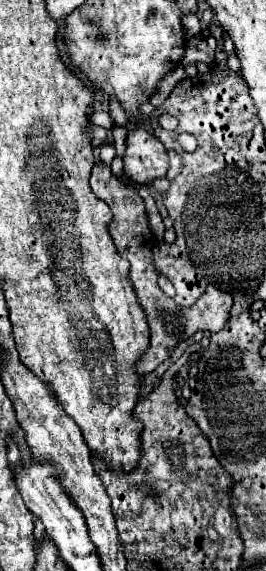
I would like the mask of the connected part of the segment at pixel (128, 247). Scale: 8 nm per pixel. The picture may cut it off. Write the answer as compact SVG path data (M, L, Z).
M97 163L93 167L93 173L91 173L91 189L93 193L103 199L109 207L111 207L111 213L113 213L113 219L109 223L109 233L111 233L111 239L119 251L119 255L123 255L129 263L131 263L131 269L129 269L129 281L137 293L137 299L139 299L139 305L143 307L145 311L145 317L147 317L147 323L149 323L149 331L151 331L151 337L149 337L149 347L147 351L141 355L141 359L135 363L135 371L139 375L145 375L145 373L151 373L155 367L159 367L171 353L173 349L185 341L187 337L195 335L197 331L211 331L211 333L217 333L225 327L227 319L229 319L229 311L231 311L231 295L223 289L217 289L217 287L207 287L207 291L203 293L203 297L197 299L197 303L193 307L187 307L187 309L179 309L173 299L169 299L157 285L157 271L155 271L155 265L153 265L153 253L149 249L149 225L147 225L147 215L145 215L145 205L141 201L141 197L127 185L123 185L115 175L113 171L103 165L103 163Z

